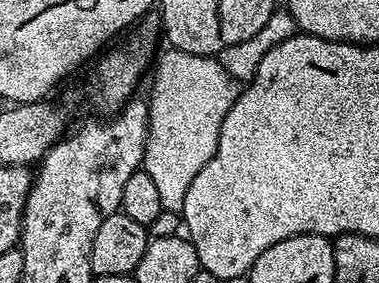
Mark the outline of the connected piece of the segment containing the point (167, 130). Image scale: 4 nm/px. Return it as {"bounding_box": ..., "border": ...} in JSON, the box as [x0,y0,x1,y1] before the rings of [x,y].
{"bounding_box":[141,48,241,211],"border":[[[168,48],[166,52],[160,52],[153,65],[155,82],[151,85],[151,102],[145,105],[147,142],[141,168],[149,175],[149,179],[153,179],[157,192],[161,194],[164,210],[179,211],[187,201],[191,184],[198,177],[200,180],[207,164],[218,154],[221,123],[225,123],[225,115],[229,115],[233,103],[239,97],[241,85],[229,75],[229,71],[225,71],[225,67],[221,67],[215,57],[202,57],[173,48]]]}

